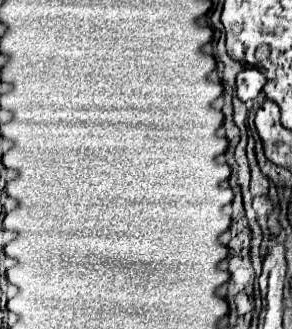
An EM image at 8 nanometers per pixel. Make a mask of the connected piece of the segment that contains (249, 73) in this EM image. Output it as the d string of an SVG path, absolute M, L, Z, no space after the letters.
M243 68L239 74L237 74L237 98L241 102L249 102L253 100L261 88L265 84L265 76L257 70L257 68Z

